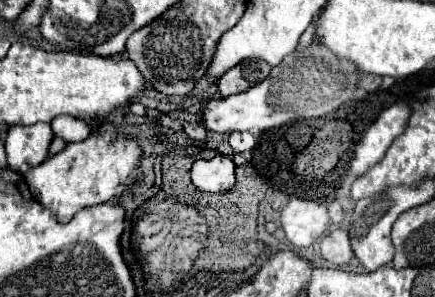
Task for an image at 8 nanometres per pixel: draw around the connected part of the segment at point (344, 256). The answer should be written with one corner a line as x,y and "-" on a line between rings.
333,228
327,236
323,236
319,248
323,258
337,266
349,264
349,260
353,258
353,252
349,246
349,234
343,228

